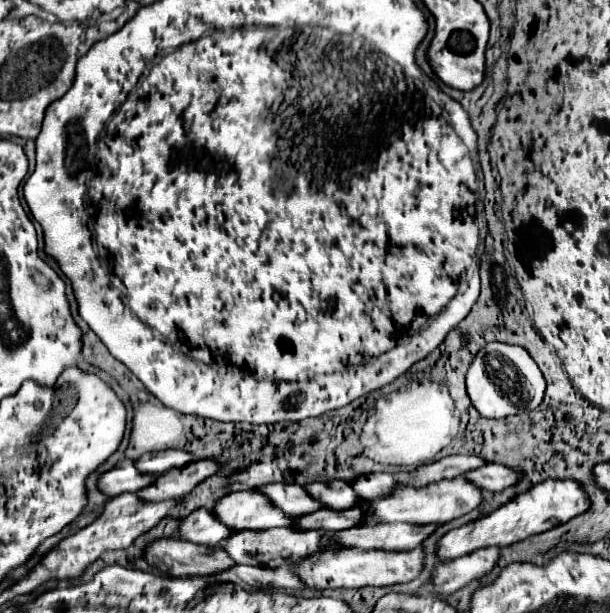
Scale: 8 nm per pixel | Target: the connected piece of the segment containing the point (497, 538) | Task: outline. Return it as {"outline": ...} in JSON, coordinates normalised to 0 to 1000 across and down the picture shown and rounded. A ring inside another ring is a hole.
{"outline":[[[892,783],[879,793],[872,793],[869,799],[846,806],[839,816],[833,816],[830,822],[823,822],[820,829],[807,832],[800,842],[790,842],[777,852],[767,852],[748,865],[731,868],[721,881],[718,881],[718,894],[715,894],[715,907],[731,917],[731,914],[744,914],[754,907],[764,907],[784,894],[800,894],[800,891],[836,891],[843,884],[862,881],[872,871],[885,871],[895,868],[921,852],[938,848],[941,842],[954,838],[961,829],[967,825],[961,803],[951,796],[948,786],[941,783]]]}

